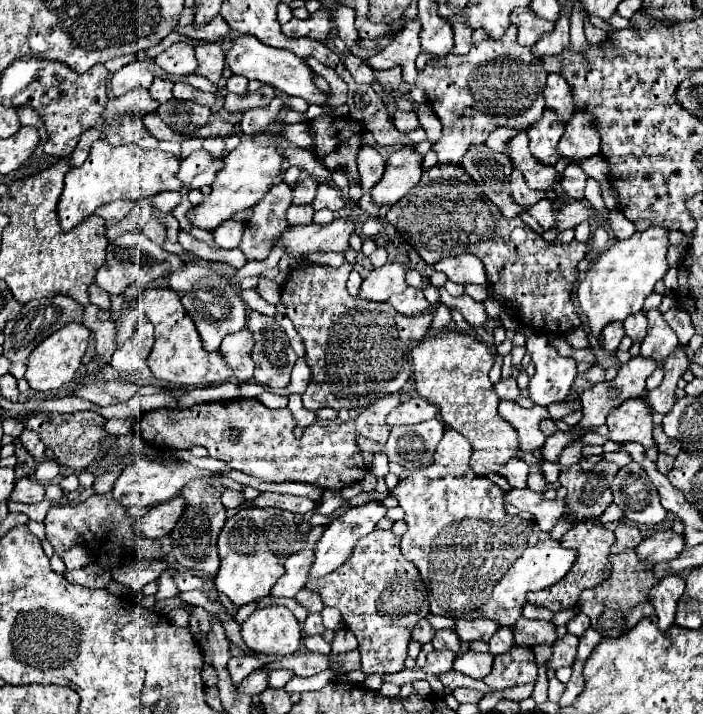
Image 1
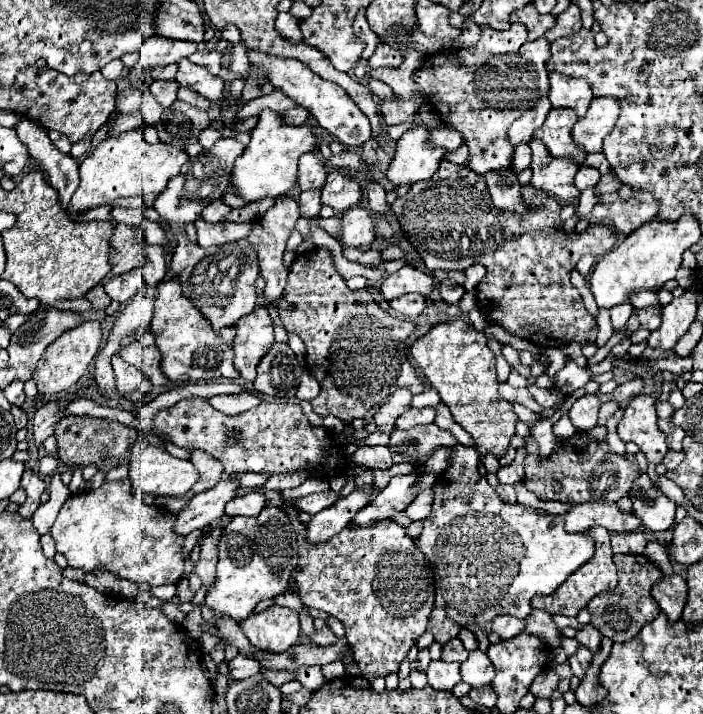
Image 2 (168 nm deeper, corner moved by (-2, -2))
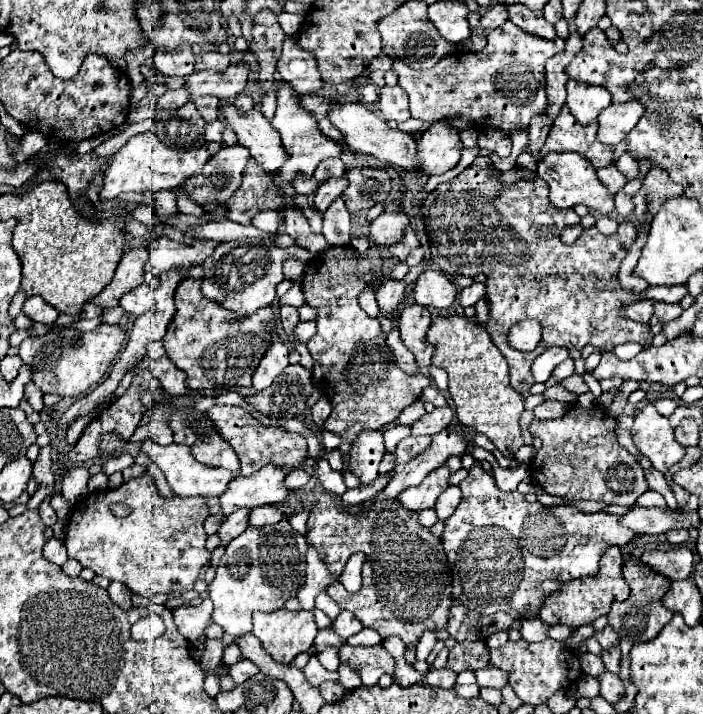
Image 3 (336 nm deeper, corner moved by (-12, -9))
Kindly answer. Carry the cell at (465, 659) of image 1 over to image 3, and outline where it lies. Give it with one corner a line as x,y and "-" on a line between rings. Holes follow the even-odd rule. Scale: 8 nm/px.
486,667
486,669
480,669
476,671
476,677
478,677
478,685
480,687
494,687
494,689
502,689
506,683
508,683
508,675
496,667

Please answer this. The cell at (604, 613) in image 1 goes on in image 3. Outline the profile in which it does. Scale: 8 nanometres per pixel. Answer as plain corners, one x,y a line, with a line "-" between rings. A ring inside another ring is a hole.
628,561
622,569
622,575
626,583
630,585
630,599
622,603
612,603
612,609
608,613
608,625
614,627
620,633
622,641
632,641
632,643
644,643
654,639
662,627
672,619
672,611
668,611
662,605
662,597
670,587
670,579
652,571
648,565
640,561

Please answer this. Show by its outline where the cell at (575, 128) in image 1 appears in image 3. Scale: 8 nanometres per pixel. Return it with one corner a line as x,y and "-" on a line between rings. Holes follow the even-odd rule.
638,99
622,105
606,107
598,115
598,121
600,121
598,141
604,145
618,145
628,135
628,131
636,127
642,115
644,115
644,105

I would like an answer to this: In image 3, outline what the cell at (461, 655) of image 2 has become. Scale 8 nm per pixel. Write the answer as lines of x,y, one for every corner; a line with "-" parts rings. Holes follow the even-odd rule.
484,641
474,643
456,643
448,655
448,667
456,673
460,671
478,671
488,667
488,645

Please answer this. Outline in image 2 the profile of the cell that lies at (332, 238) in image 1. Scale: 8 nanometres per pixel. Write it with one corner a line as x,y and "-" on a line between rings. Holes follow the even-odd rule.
350,208
340,214
340,242
342,246
360,248
376,238
376,228
372,216
364,208

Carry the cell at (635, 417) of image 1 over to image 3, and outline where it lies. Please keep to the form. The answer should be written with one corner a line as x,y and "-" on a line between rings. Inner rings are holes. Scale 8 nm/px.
648,403
636,417
632,425
632,441
638,451
652,461
652,465
666,473
674,463
678,463
686,449
676,443
674,429
666,417
662,417
652,403

